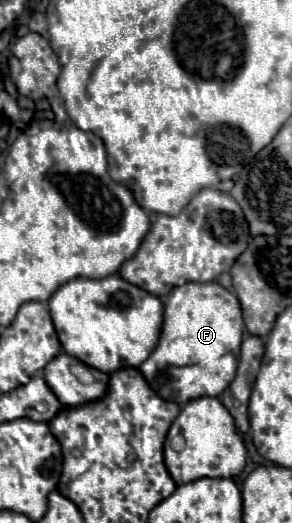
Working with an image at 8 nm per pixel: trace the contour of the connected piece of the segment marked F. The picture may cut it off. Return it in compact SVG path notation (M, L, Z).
M218 282L178 286L170 292L164 306L162 342L158 342L150 358L142 362L140 372L160 398L180 406L200 396L220 396L234 380L242 336L244 320L236 294Z

